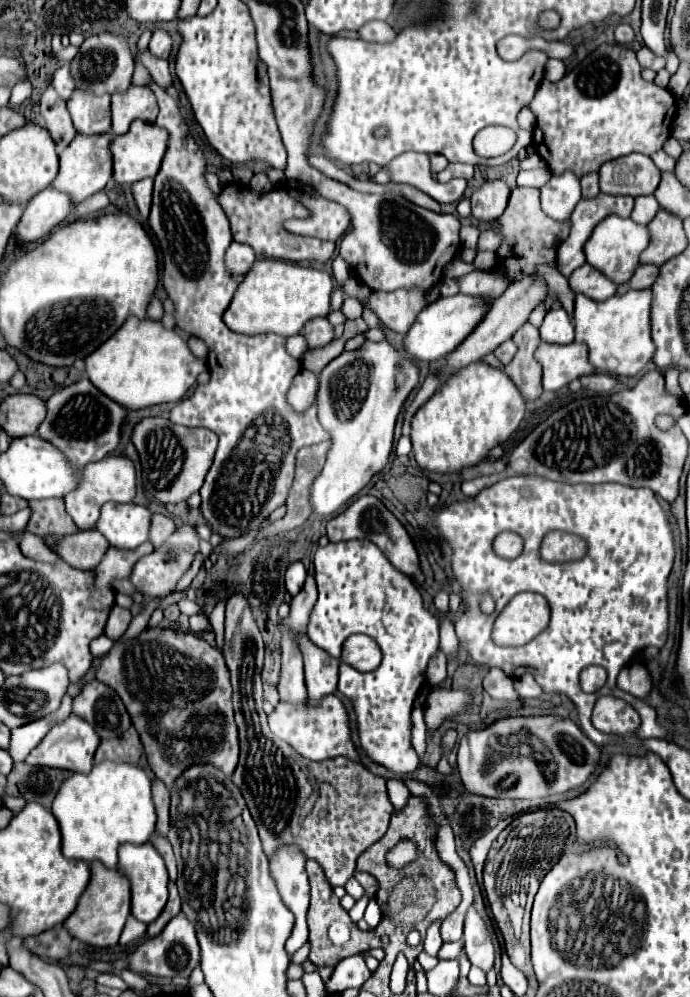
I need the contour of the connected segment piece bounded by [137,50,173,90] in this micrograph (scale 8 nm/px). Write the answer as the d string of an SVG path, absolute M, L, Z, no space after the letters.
M145 50L143 54L137 56L139 62L149 70L151 78L161 86L161 88L169 88L173 86L173 78L171 78L171 72L169 72L169 64L167 60L161 60L161 58L155 58L149 50Z

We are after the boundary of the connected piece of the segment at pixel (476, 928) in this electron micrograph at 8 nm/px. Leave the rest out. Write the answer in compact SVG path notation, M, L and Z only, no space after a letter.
M471 904L465 914L465 926L463 926L463 948L471 960L471 964L483 968L485 972L493 966L493 942L485 928L485 922L481 914Z

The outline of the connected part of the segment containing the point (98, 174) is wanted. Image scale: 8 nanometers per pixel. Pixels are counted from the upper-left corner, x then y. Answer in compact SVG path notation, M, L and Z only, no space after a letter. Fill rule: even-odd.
M77 134L75 140L61 152L59 156L59 174L53 180L51 188L59 190L59 192L67 192L67 196L71 196L73 204L83 202L85 198L93 196L97 190L103 190L107 180L113 174L113 158L111 158L111 134L99 134L99 136L83 136Z

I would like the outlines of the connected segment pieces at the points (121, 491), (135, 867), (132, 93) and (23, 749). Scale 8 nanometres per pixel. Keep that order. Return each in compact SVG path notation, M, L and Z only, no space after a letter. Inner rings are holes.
M105 456L95 464L87 464L81 468L79 488L65 496L67 514L79 528L91 528L101 512L105 502L131 502L135 498L135 466L125 456Z
M145 842L143 846L133 846L133 844L123 844L119 848L119 864L117 868L121 870L123 876L127 876L129 884L131 884L131 914L145 922L151 924L163 910L165 902L167 902L167 868L163 858L159 856L159 852L151 846L151 842Z
M131 86L125 94L111 96L111 114L113 114L113 132L125 134L133 120L155 122L159 112L155 94L147 86Z
M65 696L61 708L57 712L53 712L51 716L39 718L31 724L25 724L23 728L11 730L11 748L9 748L11 758L15 762L23 762L27 758L27 754L45 738L45 734L49 732L51 726L55 726L57 722L67 720L67 716L71 714L71 702L73 702L73 698Z

